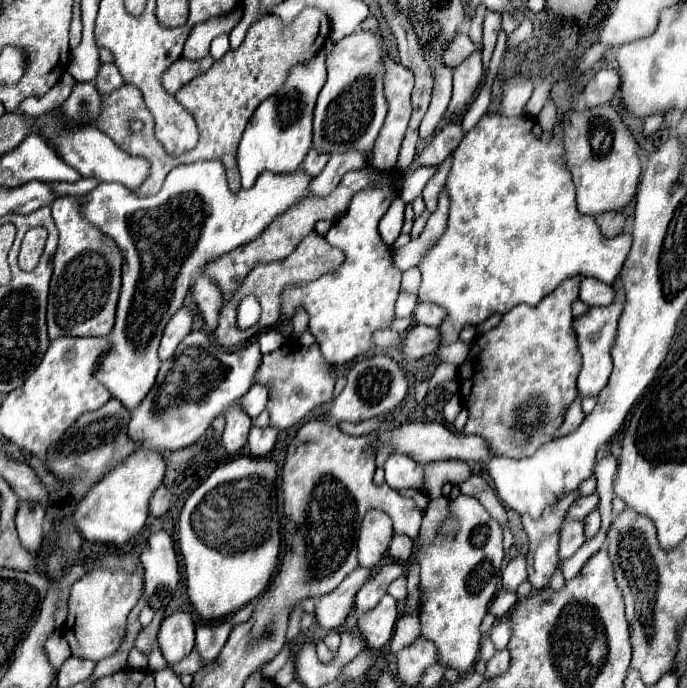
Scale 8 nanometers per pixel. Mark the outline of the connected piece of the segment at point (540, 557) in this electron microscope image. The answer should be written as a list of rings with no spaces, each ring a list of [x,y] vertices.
[[[577,491],[563,495],[557,503],[547,507],[539,519],[523,515],[523,529],[529,535],[529,553],[527,553],[527,573],[533,589],[545,589],[559,569],[559,531],[563,517],[571,503],[579,497]]]

